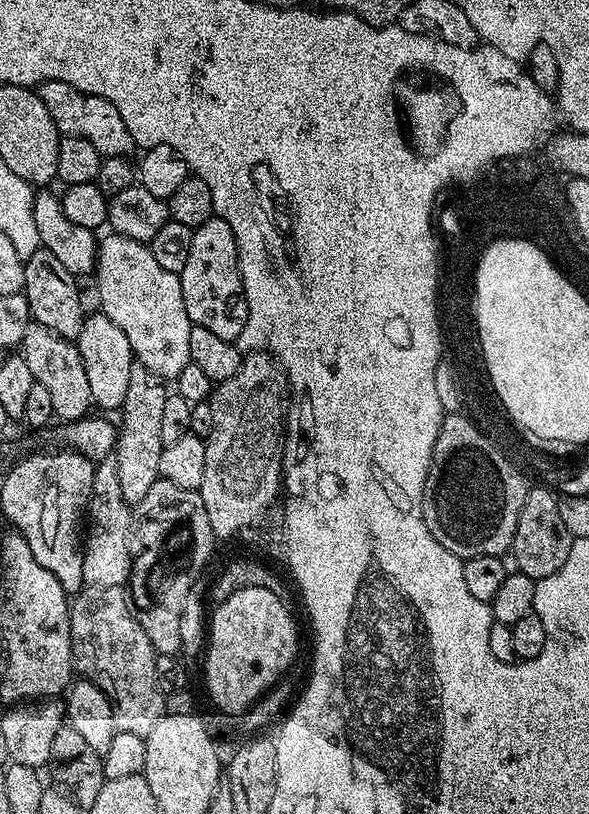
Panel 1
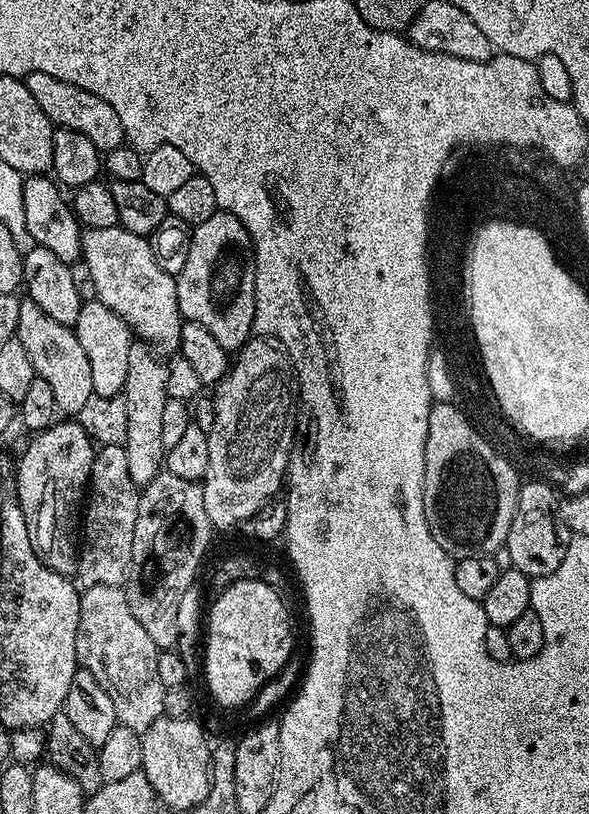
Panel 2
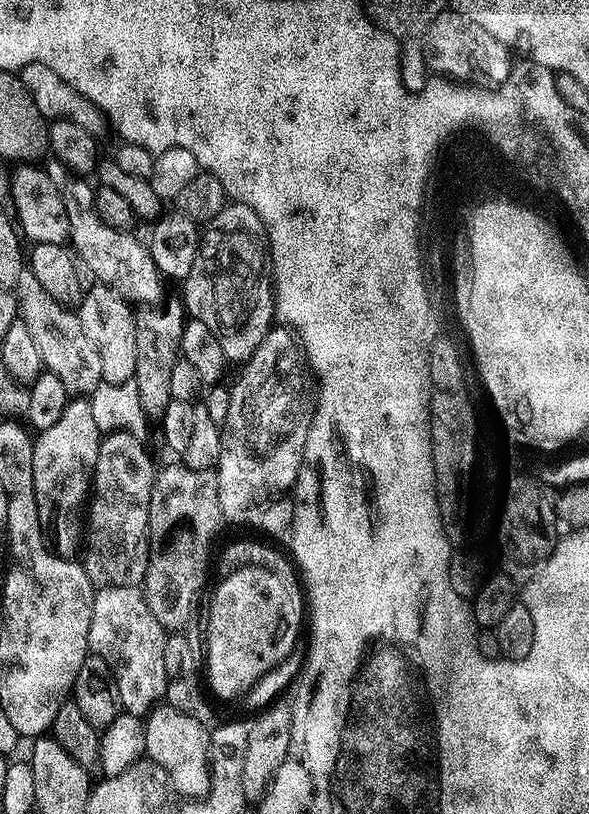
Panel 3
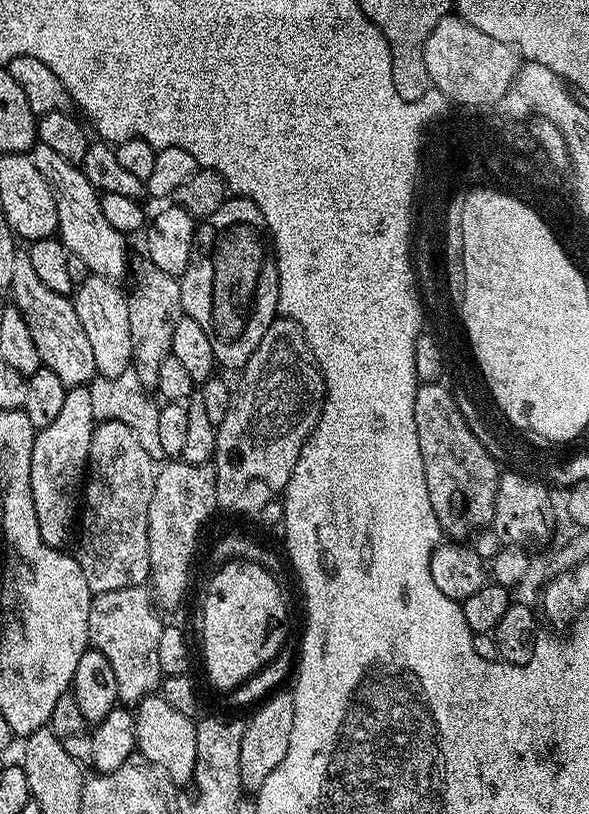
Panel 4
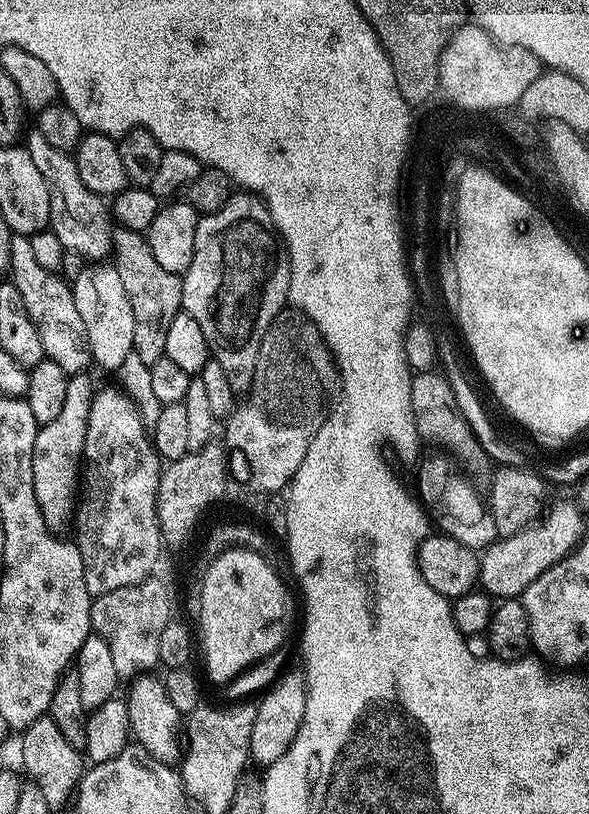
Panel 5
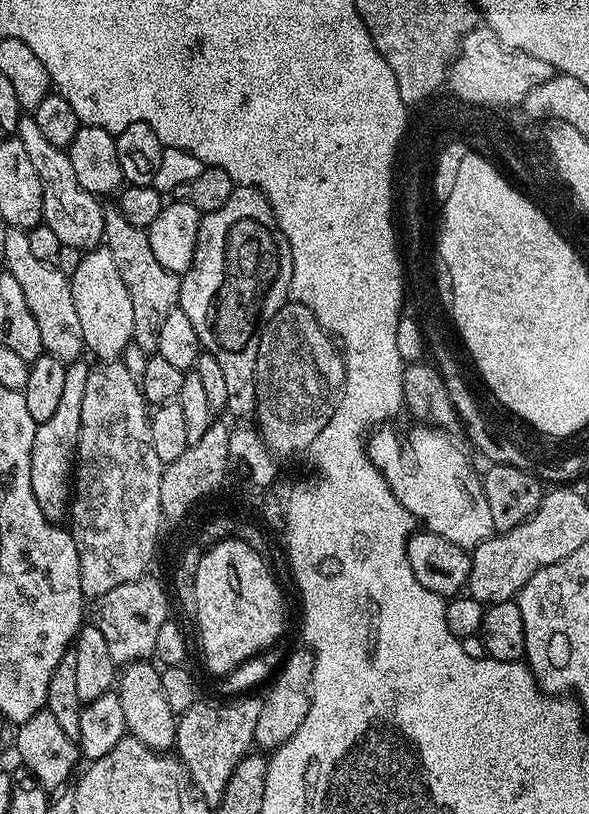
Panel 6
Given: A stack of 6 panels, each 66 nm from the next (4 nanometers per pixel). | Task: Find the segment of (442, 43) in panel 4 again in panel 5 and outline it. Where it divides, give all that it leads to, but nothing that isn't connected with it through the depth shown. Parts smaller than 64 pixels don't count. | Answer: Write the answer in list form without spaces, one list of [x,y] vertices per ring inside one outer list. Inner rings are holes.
[[[464,22],[448,37],[445,44],[448,52],[445,53],[443,62],[444,87],[455,100],[469,108],[491,108],[498,104],[507,104],[510,100],[515,100],[520,92],[526,91],[526,86],[534,82],[534,78],[540,76],[542,65],[540,60],[530,50],[521,48],[510,48],[493,40],[486,30],[482,30],[475,22]]]

